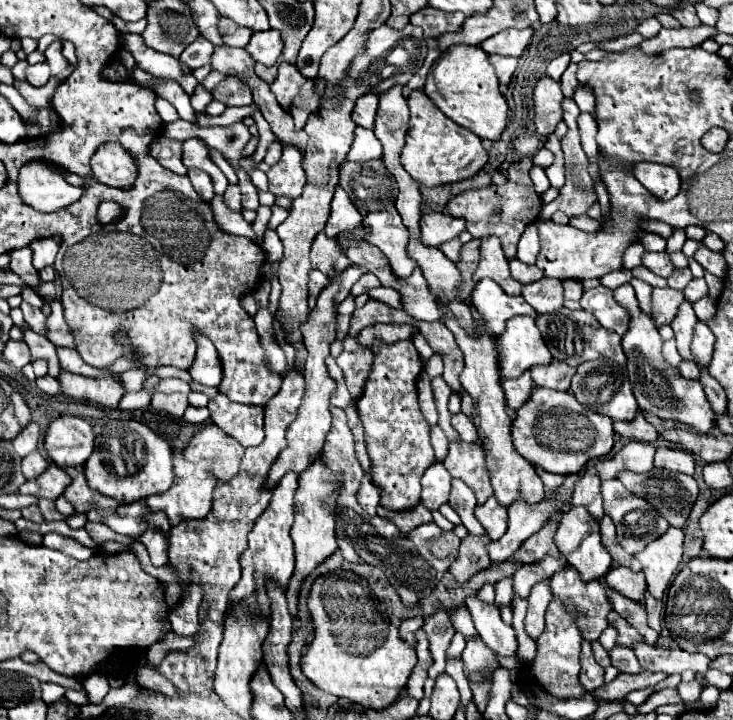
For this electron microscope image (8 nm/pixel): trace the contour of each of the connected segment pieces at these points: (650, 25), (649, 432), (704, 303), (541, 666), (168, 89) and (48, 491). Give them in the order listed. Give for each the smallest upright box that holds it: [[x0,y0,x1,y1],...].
[[637,18,661,38],[615,410,659,442],[693,296,717,322],[529,600,585,698],[151,80,197,124],[19,464,71,500]]

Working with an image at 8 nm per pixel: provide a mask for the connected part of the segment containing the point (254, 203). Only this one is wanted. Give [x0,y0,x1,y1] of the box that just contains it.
[235,168,259,210]

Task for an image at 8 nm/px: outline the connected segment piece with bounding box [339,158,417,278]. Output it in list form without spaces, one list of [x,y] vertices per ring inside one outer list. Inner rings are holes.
[[[379,158],[379,160],[367,160],[367,162],[345,162],[345,164],[341,164],[339,174],[341,174],[341,188],[349,194],[351,202],[363,216],[363,226],[369,230],[367,242],[377,246],[389,258],[389,264],[397,276],[401,276],[401,278],[409,276],[417,264],[405,252],[409,234],[395,208],[395,196],[397,196],[399,188],[395,184],[395,178],[391,176],[391,172],[387,172],[383,160]]]

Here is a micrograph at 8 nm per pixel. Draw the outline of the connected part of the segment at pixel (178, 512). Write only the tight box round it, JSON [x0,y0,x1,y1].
[147,454,217,526]

